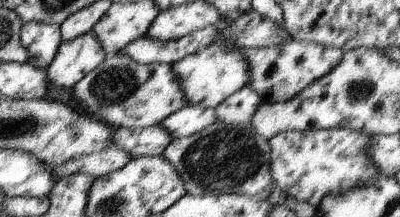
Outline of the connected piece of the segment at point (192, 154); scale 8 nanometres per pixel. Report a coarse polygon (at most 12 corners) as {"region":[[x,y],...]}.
{"region":[[250,124],[171,139],[188,194],[266,200],[268,141]]}

